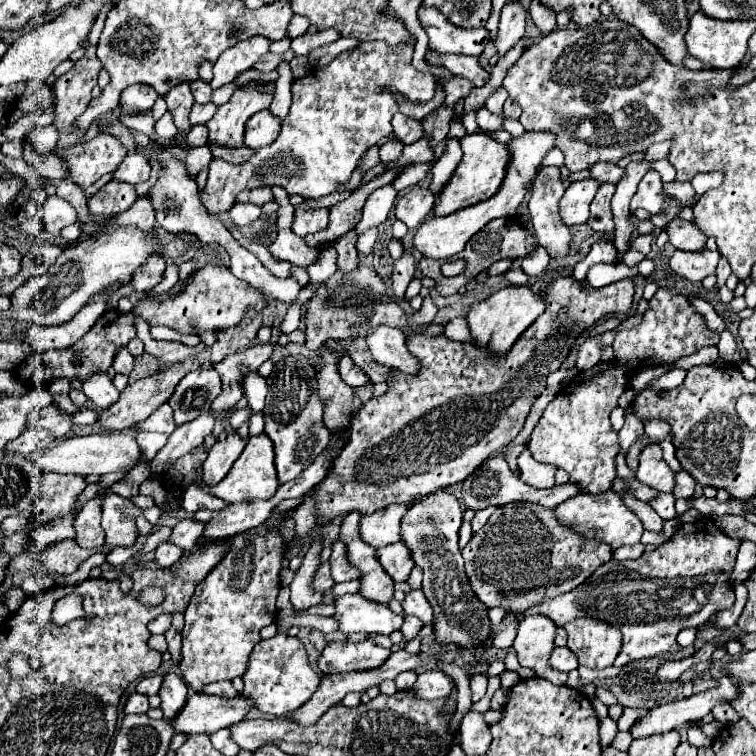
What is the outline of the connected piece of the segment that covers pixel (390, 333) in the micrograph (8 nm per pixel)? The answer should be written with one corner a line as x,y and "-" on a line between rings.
378,325
366,333
366,345
376,363
404,369
404,373
416,373
416,357
408,353
402,329

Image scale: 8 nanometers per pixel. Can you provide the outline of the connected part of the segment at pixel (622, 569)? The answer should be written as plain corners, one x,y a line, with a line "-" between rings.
710,517
696,523
684,523
670,541
656,547
650,555
640,555
634,561
608,561
608,573
592,573
584,585
556,599
542,601
540,605
520,613
550,617
558,627
576,617
594,617
606,621
622,631
622,651
614,665
620,667
628,661
666,653
676,645
678,631
686,627
700,627
708,619
734,605
734,589
730,575
736,563
740,539
728,537

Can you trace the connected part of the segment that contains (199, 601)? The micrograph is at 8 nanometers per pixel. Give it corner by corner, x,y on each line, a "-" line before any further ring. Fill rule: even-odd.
266,525
250,529
234,537
228,557
196,587
184,611
182,661
178,665
182,679
196,693
202,693
208,683
240,677
246,671
248,655
260,641
260,629
276,619
282,553
284,541
278,531
268,531

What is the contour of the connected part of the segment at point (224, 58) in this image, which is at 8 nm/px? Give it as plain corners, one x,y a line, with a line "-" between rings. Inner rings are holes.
248,37
240,43
236,43
234,47
226,49
218,61
214,63
214,79
210,81
210,85
214,89
230,83
238,73
250,69
260,55
268,53
268,47
270,47
272,41
268,41
266,37

